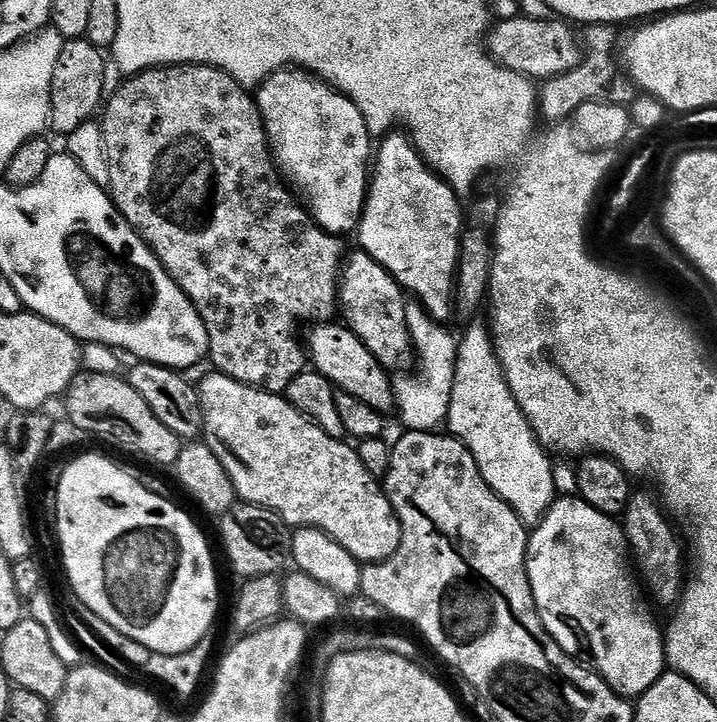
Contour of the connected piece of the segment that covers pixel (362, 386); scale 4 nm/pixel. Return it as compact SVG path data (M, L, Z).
M324 322L312 330L312 337L309 340L307 337L306 340L311 367L335 384L339 391L354 394L354 398L366 402L366 406L374 406L374 410L385 414L391 413L390 410L393 411L396 402L393 381L378 362L378 358L374 358L374 354L366 350L364 343L340 322Z

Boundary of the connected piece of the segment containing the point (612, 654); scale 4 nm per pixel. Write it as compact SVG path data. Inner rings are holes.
M561 495L553 500L552 509L542 518L540 524L535 525L531 529L528 537L528 581L532 587L536 609L546 626L546 630L554 638L554 642L558 642L558 646L562 646L562 650L567 656L575 656L587 661L594 671L616 691L617 696L639 698L646 690L650 690L650 686L654 686L654 682L658 682L658 678L664 675L666 671L666 636L662 631L662 624L656 621L656 616L652 613L652 608L648 605L647 598L644 597L645 589L642 587L641 581L638 579L637 573L630 563L628 537L625 536L623 527L613 517L594 510L594 506L590 506L587 502L581 500L579 495L571 495Z

